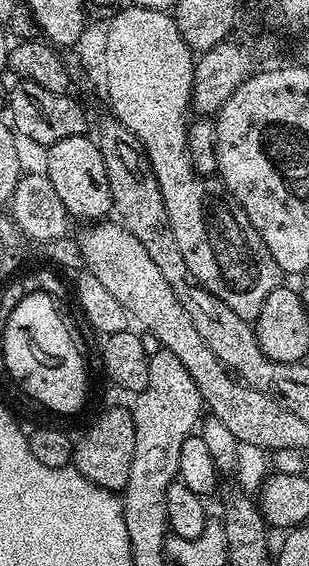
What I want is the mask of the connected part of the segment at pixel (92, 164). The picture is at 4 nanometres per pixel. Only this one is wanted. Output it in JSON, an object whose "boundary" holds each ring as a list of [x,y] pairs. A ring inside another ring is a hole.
{"boundary":[[[93,136],[60,139],[60,143],[49,146],[45,153],[45,175],[52,179],[52,187],[56,187],[56,195],[60,195],[60,203],[64,203],[71,218],[78,220],[79,217],[82,223],[97,223],[111,216],[112,195],[108,191],[108,175],[104,171],[98,142]]]}

